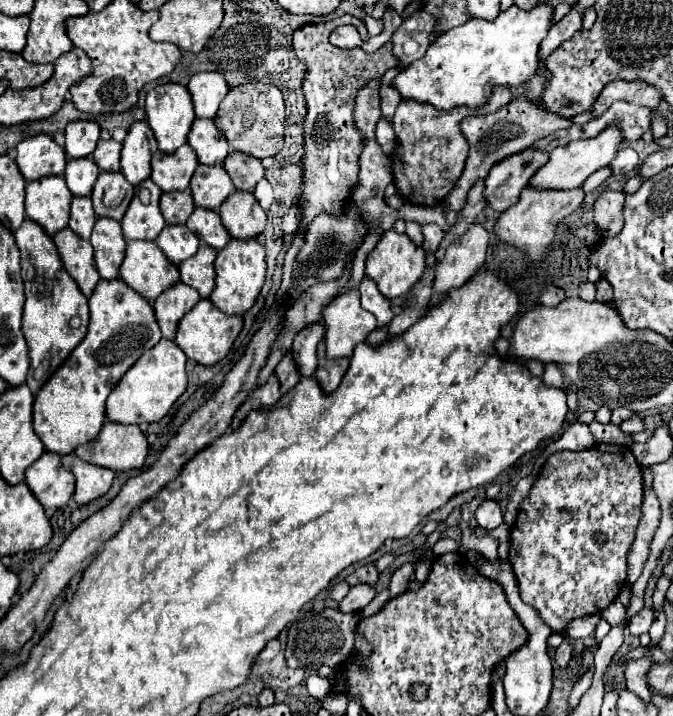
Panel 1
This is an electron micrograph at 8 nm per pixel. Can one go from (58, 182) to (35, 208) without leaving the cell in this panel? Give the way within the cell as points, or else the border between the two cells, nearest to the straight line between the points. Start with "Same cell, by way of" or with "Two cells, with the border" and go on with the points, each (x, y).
Same cell, by way of (45, 204), (39, 211)

